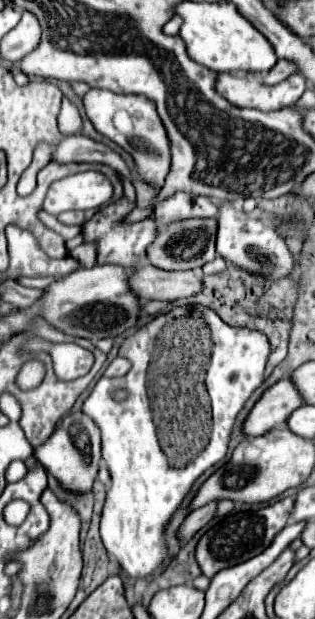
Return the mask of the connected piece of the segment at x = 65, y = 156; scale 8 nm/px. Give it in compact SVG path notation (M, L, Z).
M83 135L65 137L51 153L51 161L55 163L103 163L119 171L123 177L129 177L129 169L123 159L111 151L107 145L97 143Z

